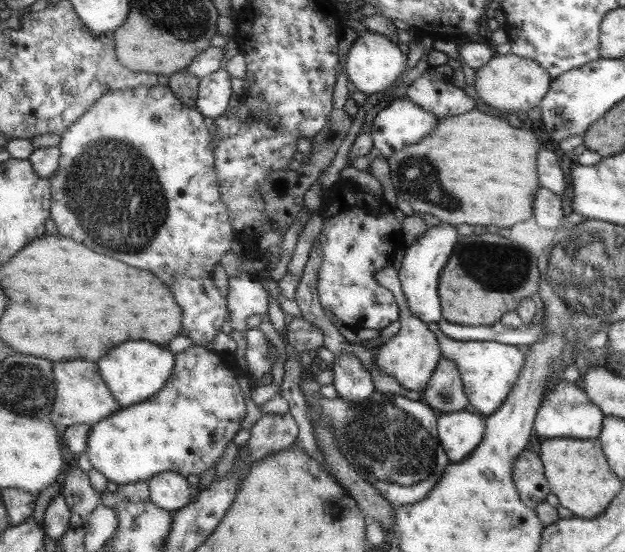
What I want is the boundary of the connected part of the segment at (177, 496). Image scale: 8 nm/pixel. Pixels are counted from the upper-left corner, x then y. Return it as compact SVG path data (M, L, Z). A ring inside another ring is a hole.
M165 471L148 481L150 500L161 509L176 513L192 502L191 485L181 473Z

